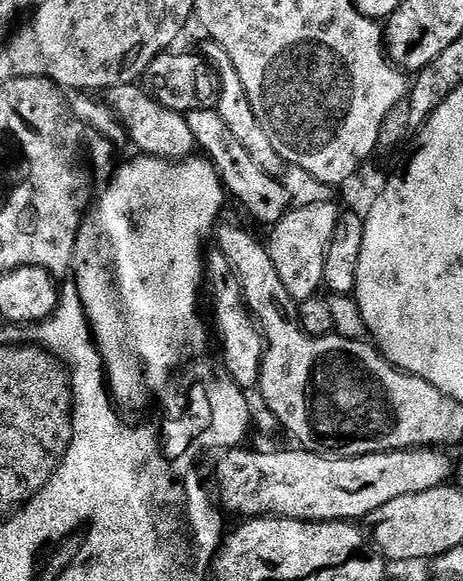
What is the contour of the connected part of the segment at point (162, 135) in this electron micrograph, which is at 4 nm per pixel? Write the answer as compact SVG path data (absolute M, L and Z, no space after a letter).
M139 84L119 85L107 90L106 103L124 126L127 140L132 140L143 156L160 157L164 161L183 161L184 158L193 156L197 144L194 135L190 135L187 116L162 107L162 103L153 99L148 90Z

